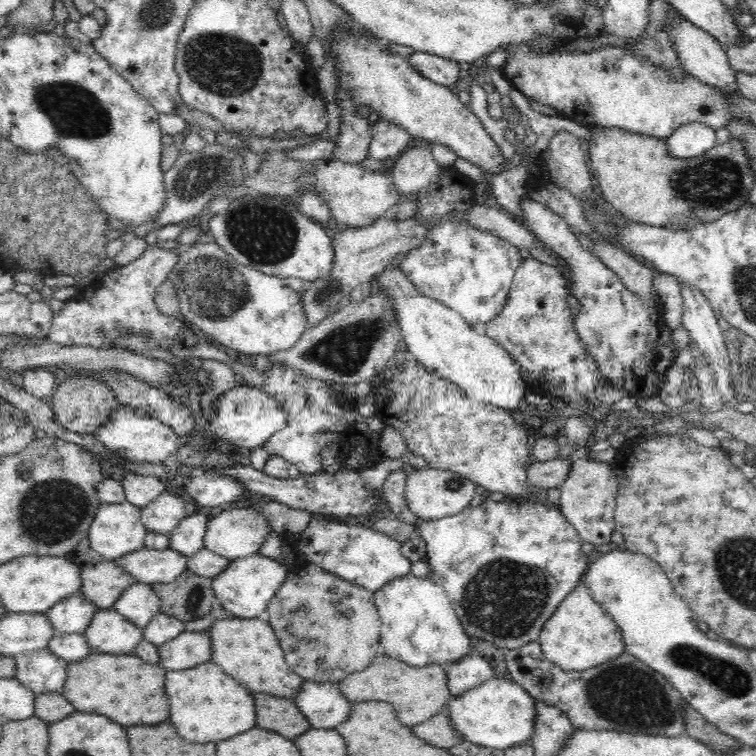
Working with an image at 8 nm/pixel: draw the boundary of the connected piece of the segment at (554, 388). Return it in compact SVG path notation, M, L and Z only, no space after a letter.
M534 257L522 258L513 276L506 306L494 320L488 322L483 332L510 350L510 355L518 361L518 365L522 365L522 369L529 372L529 380L533 382L533 394L571 400L569 405L585 410L592 406L583 402L577 404L577 402L590 398L595 399L594 392L599 380L598 371L594 370L595 365L587 359L583 345L579 343L578 336L572 327L571 308L566 305L568 293L570 292L566 289L566 279L560 273L560 269L540 262Z

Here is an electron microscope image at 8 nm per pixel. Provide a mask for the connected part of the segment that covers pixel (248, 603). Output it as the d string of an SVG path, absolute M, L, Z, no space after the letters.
M258 553L233 560L224 572L214 578L213 589L226 611L230 610L234 616L241 619L251 619L267 610L288 575L289 567L286 563L280 563L278 559L268 558Z

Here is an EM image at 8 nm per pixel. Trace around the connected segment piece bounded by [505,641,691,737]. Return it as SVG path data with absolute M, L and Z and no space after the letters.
M539 641L506 653L508 670L513 681L527 690L534 699L565 712L574 726L580 730L618 731L630 734L677 737L686 736L691 706L686 697L672 684L667 676L650 668L637 656L624 651L617 659L605 662L585 671L565 671L546 658Z

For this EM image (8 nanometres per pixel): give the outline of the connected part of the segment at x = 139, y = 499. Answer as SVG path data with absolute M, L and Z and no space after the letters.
M126 473L120 481L126 493L126 501L140 508L156 500L165 489L164 480L157 476Z

